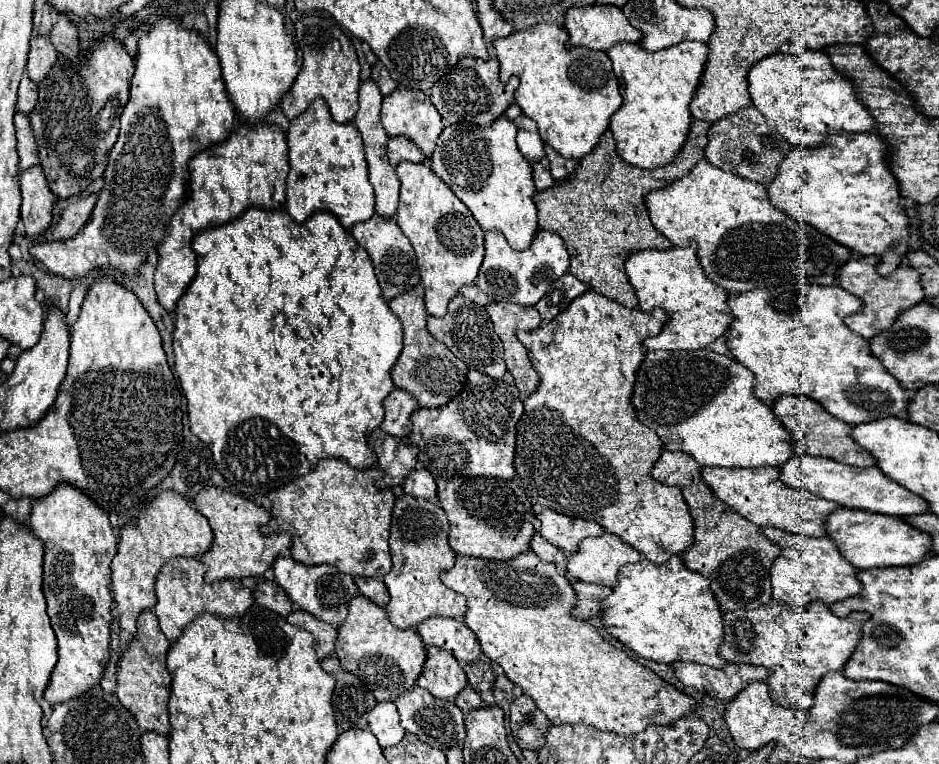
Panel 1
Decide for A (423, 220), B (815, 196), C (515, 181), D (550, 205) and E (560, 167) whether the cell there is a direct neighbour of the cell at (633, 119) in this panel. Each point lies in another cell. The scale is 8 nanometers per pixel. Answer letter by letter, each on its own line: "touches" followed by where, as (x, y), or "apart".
A: apart
B: apart
C: apart
D: touches (647, 168)
E: apart

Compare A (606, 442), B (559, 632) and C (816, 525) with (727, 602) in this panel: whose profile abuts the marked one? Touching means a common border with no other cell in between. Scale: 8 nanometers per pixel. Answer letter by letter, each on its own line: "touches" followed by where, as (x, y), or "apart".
A: touches (681, 497)
B: apart
C: touches (724, 502)

